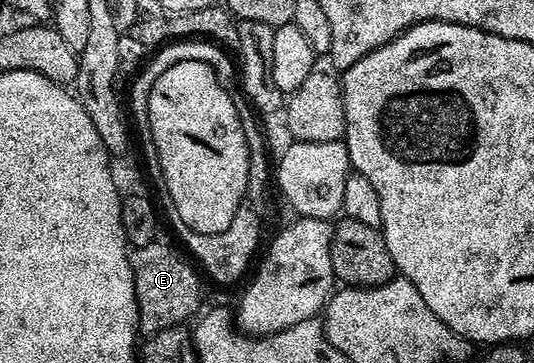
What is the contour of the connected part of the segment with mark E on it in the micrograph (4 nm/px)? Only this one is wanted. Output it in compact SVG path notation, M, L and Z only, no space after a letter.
M161 241L134 247L130 251L130 268L134 274L134 292L138 302L138 326L143 332L153 333L185 324L185 319L197 309L202 299L199 272L192 266L191 260L186 259L181 259L168 244Z

